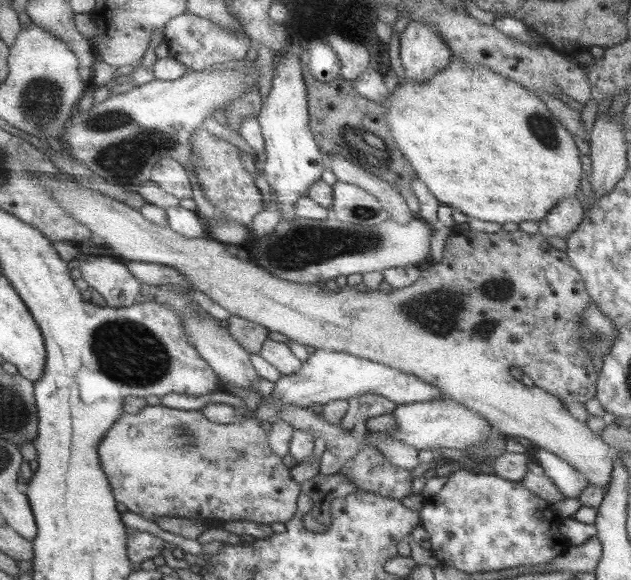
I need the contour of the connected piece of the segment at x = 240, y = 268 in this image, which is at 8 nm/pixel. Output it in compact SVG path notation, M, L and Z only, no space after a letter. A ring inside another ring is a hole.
M28 169L28 173L32 174L37 182L50 188L53 191L53 196L63 205L63 208L76 219L79 219L82 223L90 227L94 235L100 238L99 242L108 248L112 254L119 256L119 258L159 263L179 269L185 275L185 278L189 279L194 289L202 290L204 293L210 295L210 297L213 297L219 305L228 309L232 316L240 316L246 318L248 321L257 322L258 325L265 326L269 331L281 333L288 340L291 339L302 345L310 345L315 350L349 353L354 357L368 359L368 361L380 363L380 365L385 365L390 369L397 369L406 375L413 375L420 379L420 381L425 381L428 385L433 385L439 391L440 397L447 397L460 405L466 406L466 409L477 413L492 428L506 435L506 437L525 437L534 444L534 447L554 453L556 457L560 457L562 461L569 463L576 471L579 471L584 476L588 484L607 488L610 472L613 468L613 458L609 445L598 434L592 432L586 426L585 422L574 419L570 415L570 412L562 405L562 401L577 401L584 404L588 399L592 399L595 396L597 372L592 364L591 357L580 345L579 338L579 327L581 327L579 323L583 319L582 312L588 306L589 295L586 293L581 275L577 272L577 269L572 267L565 251L550 246L546 242L545 236L540 235L540 233L528 234L519 229L512 232L506 232L501 229L496 233L482 233L465 227L465 225L454 224L444 242L443 256L440 263L430 264L426 269L421 270L421 274L414 283L403 288L392 288L387 293L378 289L365 291L363 288L346 285L339 288L339 291L332 291L326 287L322 289L322 287L318 287L316 284L299 284L278 279L260 266L241 261L235 256L235 253L230 253L234 249L221 241L214 240L212 237L194 239L193 237L186 237L174 231L170 225L168 227L156 225L149 219L146 219L140 209L136 209L124 201L118 201L117 198L108 197L104 193L98 193L84 185L79 185L77 181L65 183L57 175L53 175L52 173L40 174L40 172L34 172L34 170L30 172L30 169ZM510 367L521 369L524 375L532 379L534 386L527 387L520 380L510 376Z

